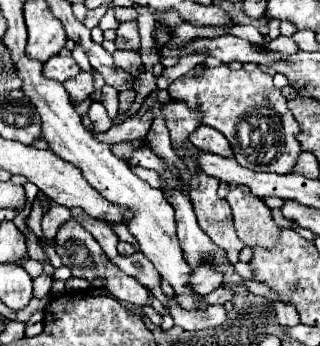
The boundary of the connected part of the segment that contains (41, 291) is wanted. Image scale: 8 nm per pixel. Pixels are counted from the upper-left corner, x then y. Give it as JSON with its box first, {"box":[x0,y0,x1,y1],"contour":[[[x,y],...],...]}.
{"box":[34,274,52,298],"contour":[[[40,274],[38,278],[34,278],[34,296],[36,298],[44,298],[52,292],[52,278],[48,274]]]}

